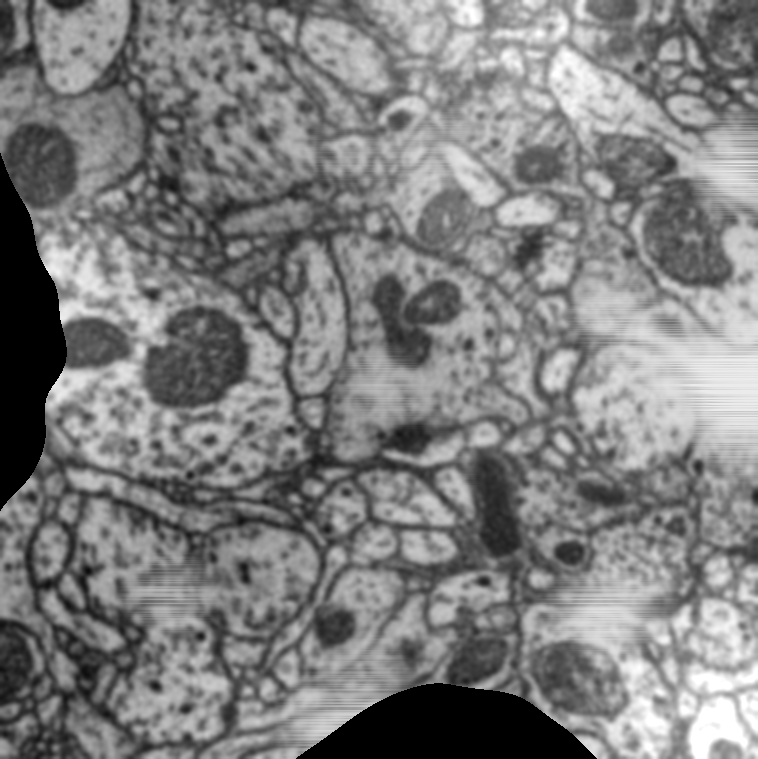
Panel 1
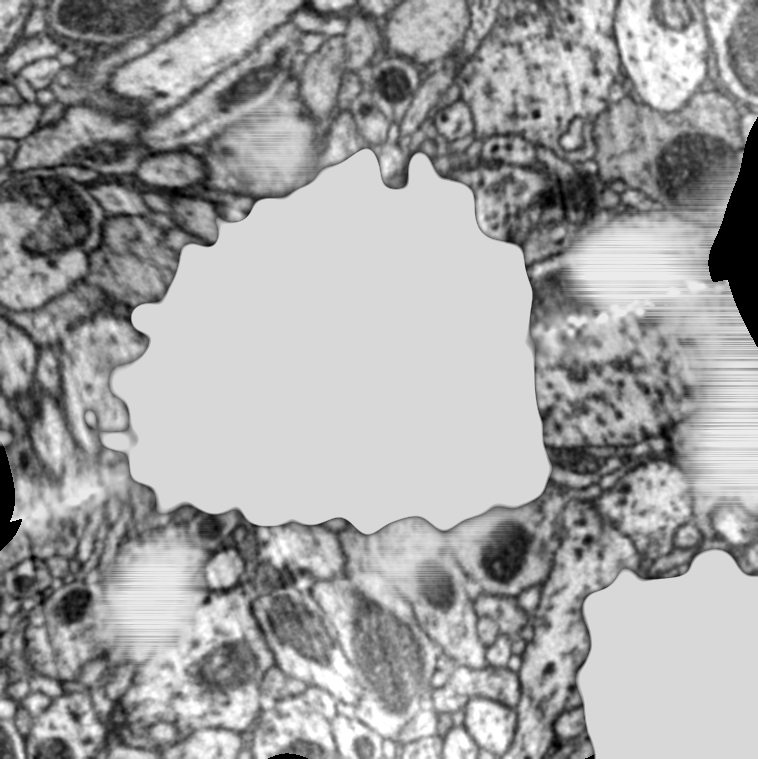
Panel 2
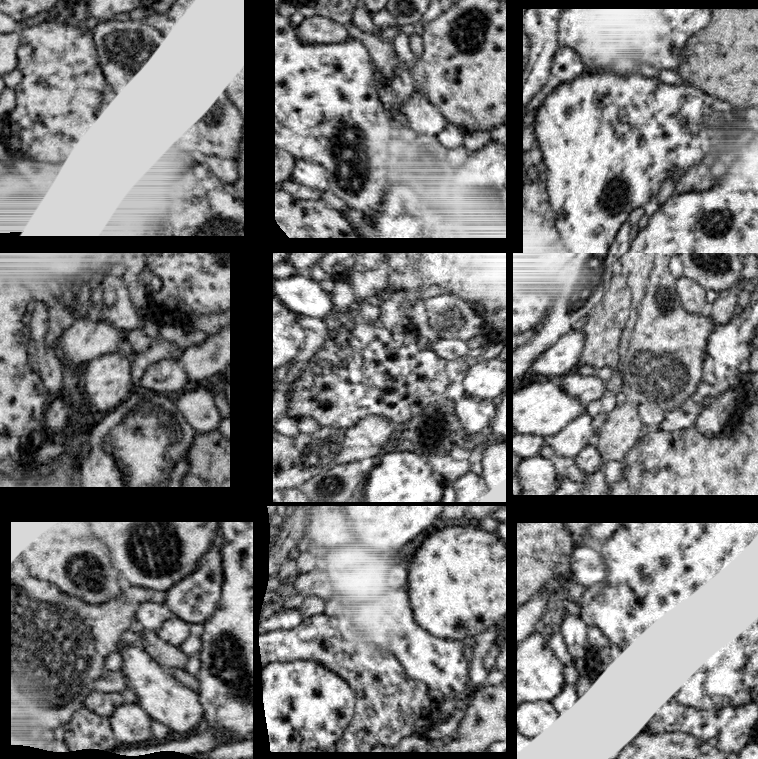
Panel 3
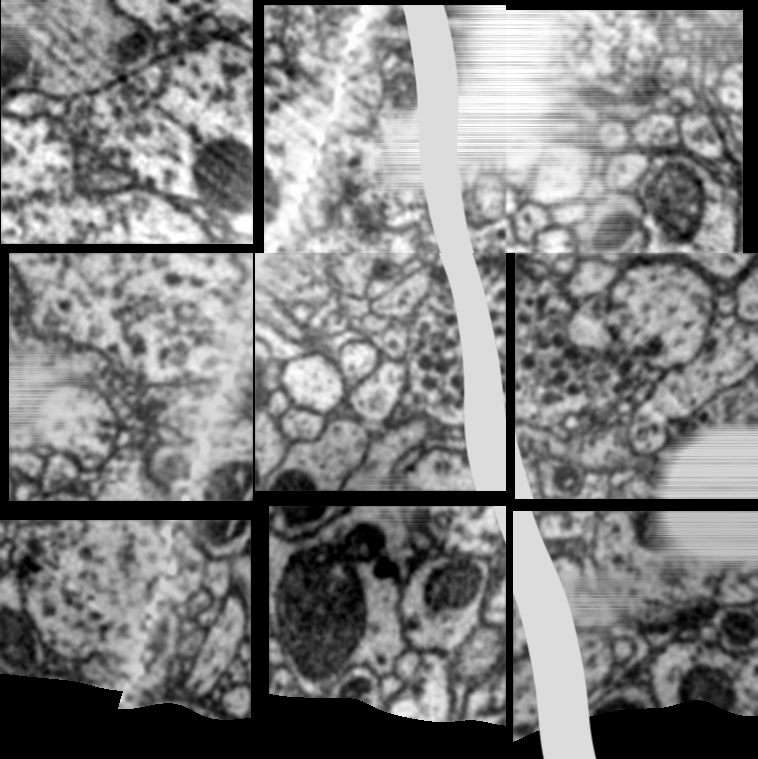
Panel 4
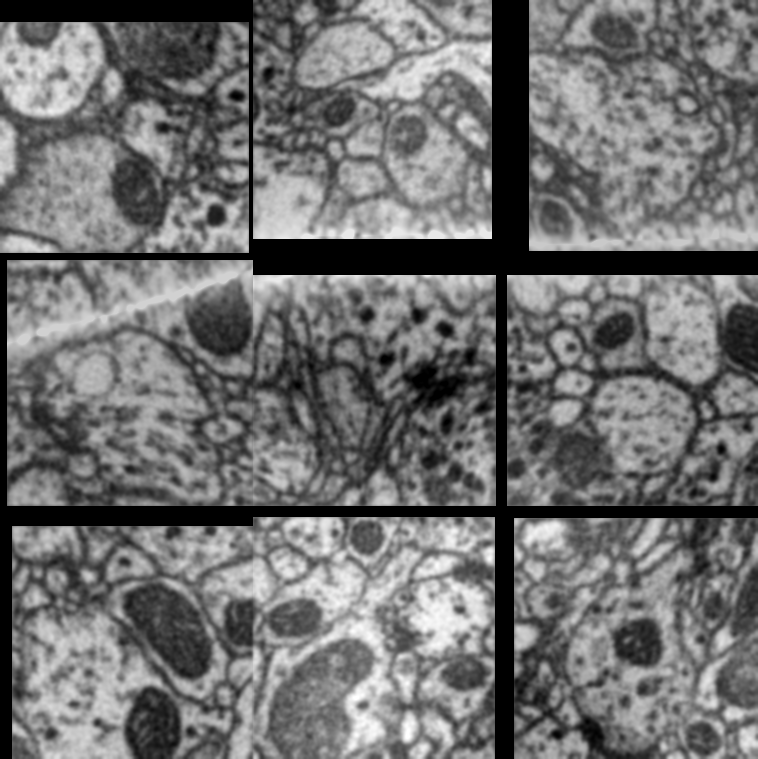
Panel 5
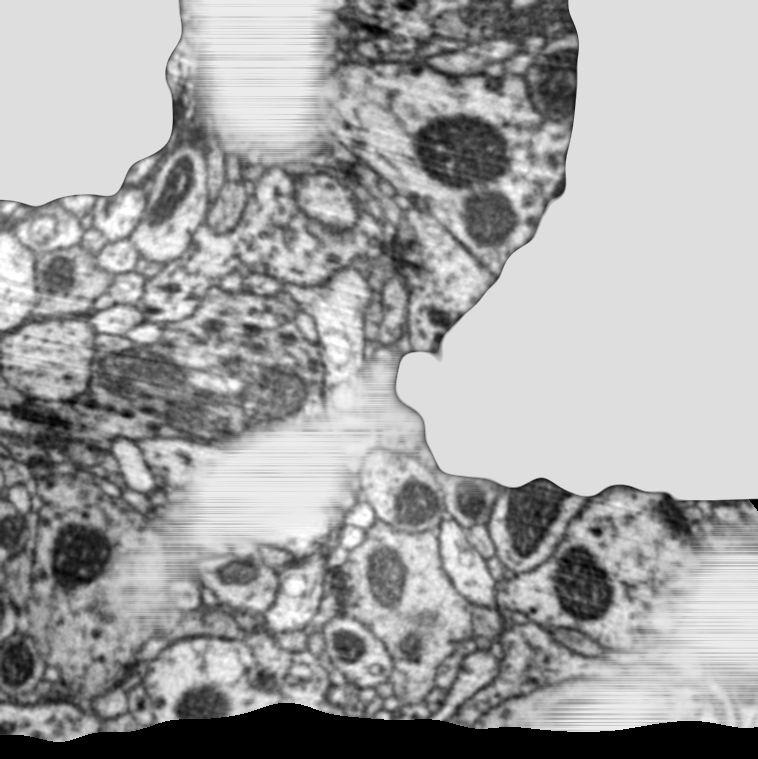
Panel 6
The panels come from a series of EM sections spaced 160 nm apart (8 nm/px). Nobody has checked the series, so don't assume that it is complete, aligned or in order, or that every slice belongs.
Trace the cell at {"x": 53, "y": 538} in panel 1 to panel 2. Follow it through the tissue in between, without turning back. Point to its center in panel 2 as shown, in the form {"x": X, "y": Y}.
{"x": 736, "y": 527}

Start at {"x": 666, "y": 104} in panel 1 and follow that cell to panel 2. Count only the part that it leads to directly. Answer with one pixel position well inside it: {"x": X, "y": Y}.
{"x": 8, "y": 121}

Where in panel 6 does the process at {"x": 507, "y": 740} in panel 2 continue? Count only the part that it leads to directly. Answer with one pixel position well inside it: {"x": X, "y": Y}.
{"x": 469, "y": 570}

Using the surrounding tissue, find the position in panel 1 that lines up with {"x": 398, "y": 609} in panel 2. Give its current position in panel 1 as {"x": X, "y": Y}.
{"x": 387, "y": 631}

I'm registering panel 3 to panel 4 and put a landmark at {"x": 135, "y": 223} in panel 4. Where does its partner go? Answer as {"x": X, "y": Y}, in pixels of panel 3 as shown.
{"x": 697, "y": 229}

